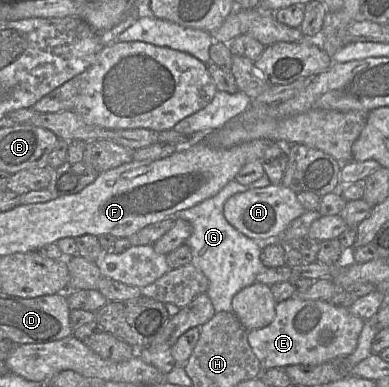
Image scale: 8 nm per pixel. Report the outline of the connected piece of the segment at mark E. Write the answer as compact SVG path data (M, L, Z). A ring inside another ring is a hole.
M294 295L276 304L273 321L264 328L249 330L247 338L262 370L285 368L289 365L318 365L330 359L349 356L357 346L364 320L354 315L348 308L335 306L324 300L302 300Z

